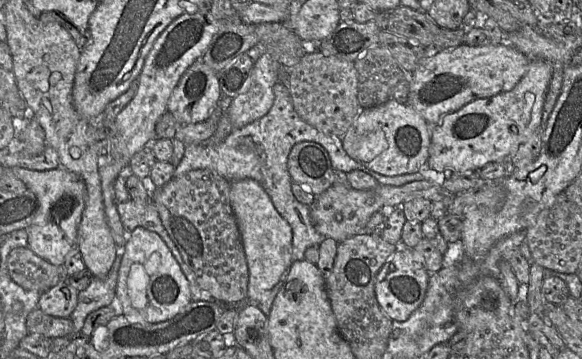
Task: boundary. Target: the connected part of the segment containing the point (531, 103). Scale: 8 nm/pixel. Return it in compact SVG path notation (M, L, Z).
M530 59L530 65L518 84L510 91L492 97L476 99L443 116L430 134L427 166L437 172L476 170L487 163L506 161L517 146L538 128L552 66L540 59Z

